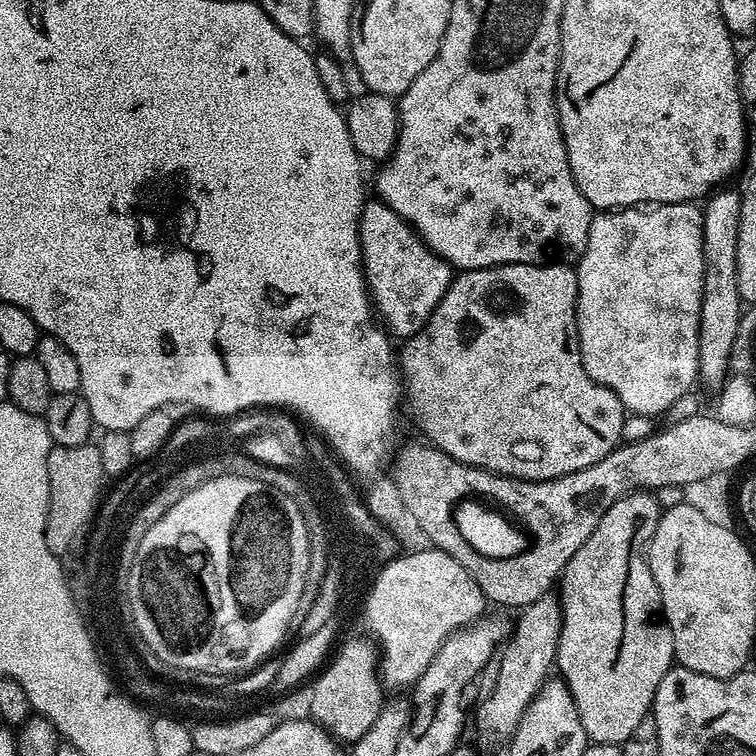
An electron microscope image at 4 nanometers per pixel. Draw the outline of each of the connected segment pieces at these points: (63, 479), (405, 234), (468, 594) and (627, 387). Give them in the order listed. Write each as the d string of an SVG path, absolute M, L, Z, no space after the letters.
M95 443L82 446L53 446L48 455L50 502L46 518L46 546L53 554L61 549L73 551L84 533L89 531L102 499L100 487L106 484L102 454Z
M379 198L369 199L360 215L360 253L364 259L368 294L372 297L383 327L396 338L407 338L423 332L438 302L442 302L446 290L452 285L452 265L445 262L441 256L436 256L434 250L430 250L420 239L420 235L413 232L411 226L401 216L394 214L394 210L390 210L390 206L386 206Z
M435 546L427 547L421 552L412 552L409 556L390 561L377 574L364 600L364 624L372 631L371 639L378 645L378 671L389 689L411 689L449 636L461 628L467 628L469 624L475 624L485 615L486 601L482 590L478 582L474 582L474 578L456 561L455 555Z
M681 202L678 204L654 204L651 206L633 206L630 208L618 208L615 210L604 210L599 214L593 215L590 222L590 234L586 238L586 250L580 256L578 263L575 265L576 277L578 278L578 302L576 303L576 329L578 330L578 338L580 339L580 357L582 358L582 366L586 366L586 374L590 374L590 378L595 384L606 386L610 390L614 390L614 394L618 394L618 398L622 401L625 409L629 413L637 412L640 416L656 416L659 412L667 410L671 404L676 404L688 392L688 387L698 380L698 326L700 325L700 307L702 306L702 282L704 281L704 255L702 254L702 218L703 211L695 203Z

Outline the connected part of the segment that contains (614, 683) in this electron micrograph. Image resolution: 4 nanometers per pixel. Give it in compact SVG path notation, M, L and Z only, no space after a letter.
M641 490L632 492L629 496L624 496L612 503L600 516L598 526L594 526L594 534L590 534L590 538L586 538L586 542L582 542L582 546L578 546L578 554L574 554L574 558L570 558L570 562L566 562L558 581L558 597L561 606L561 637L558 638L554 668L559 679L563 680L564 685L570 690L570 694L574 698L574 706L578 710L578 718L586 730L589 741L594 744L624 745L630 738L630 734L634 734L634 730L638 730L638 722L649 719L654 694L658 690L658 682L662 682L662 678L666 678L666 674L674 667L676 651L672 641L672 631L668 629L668 624L662 615L660 591L654 582L654 574L650 574L650 566L646 555L648 544L652 541L652 535L658 526L662 511L662 504L659 504L652 496L655 495L651 491Z

